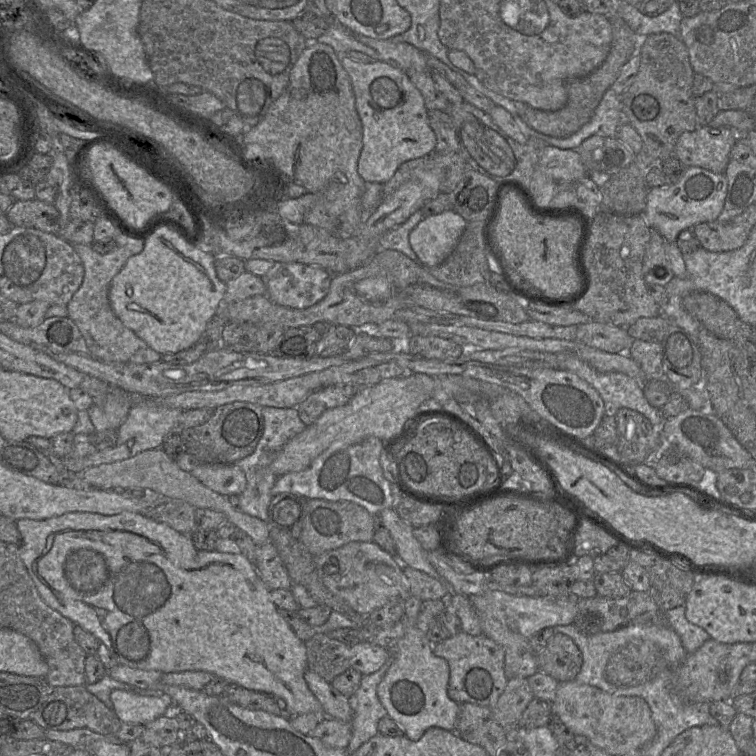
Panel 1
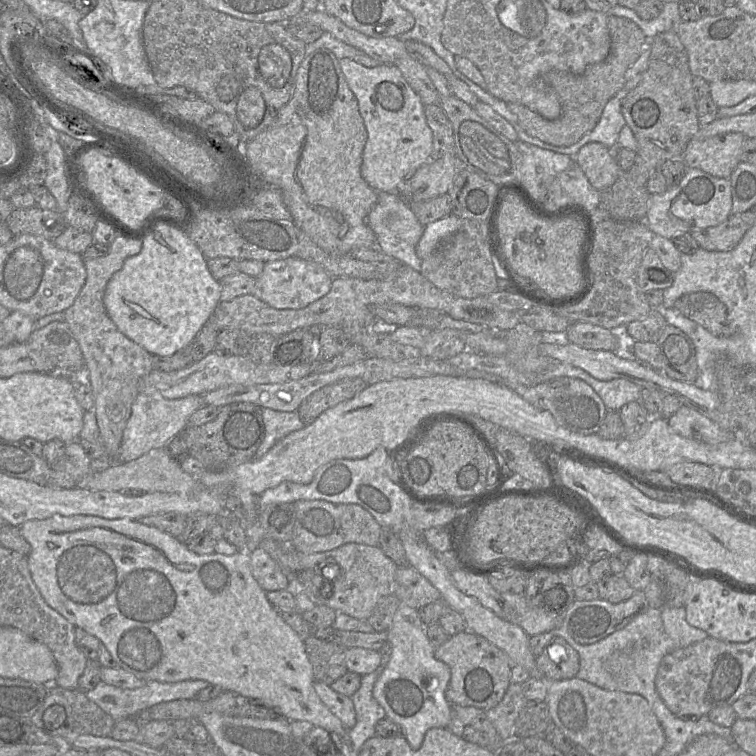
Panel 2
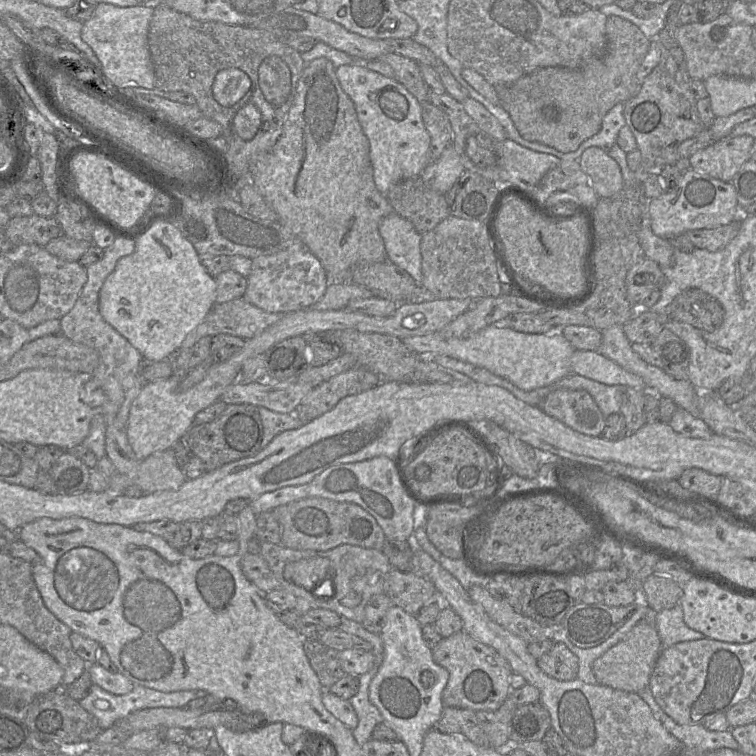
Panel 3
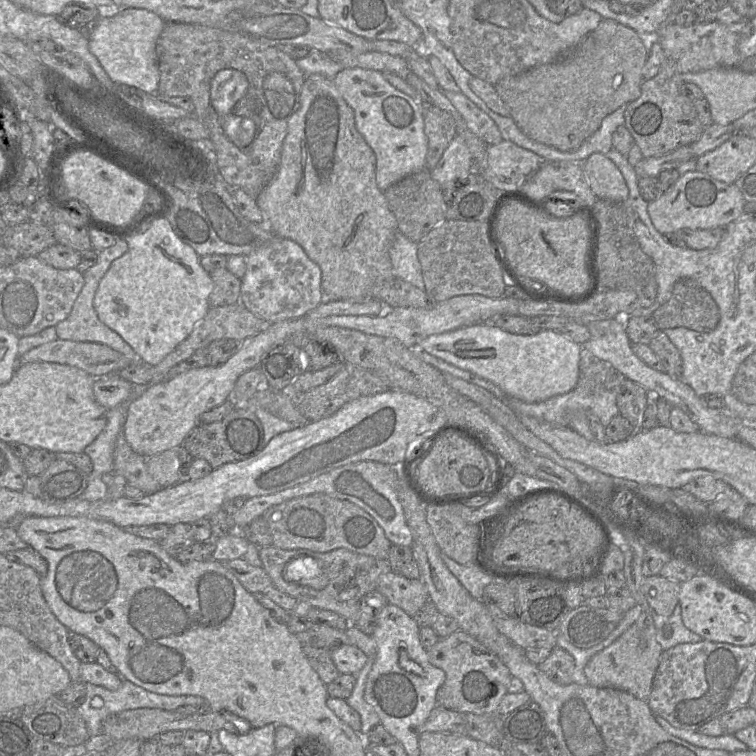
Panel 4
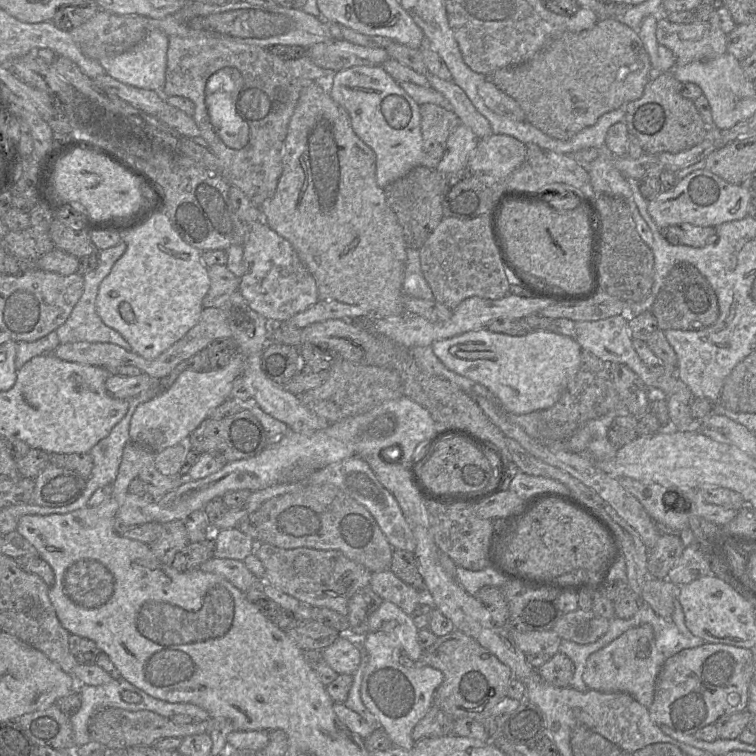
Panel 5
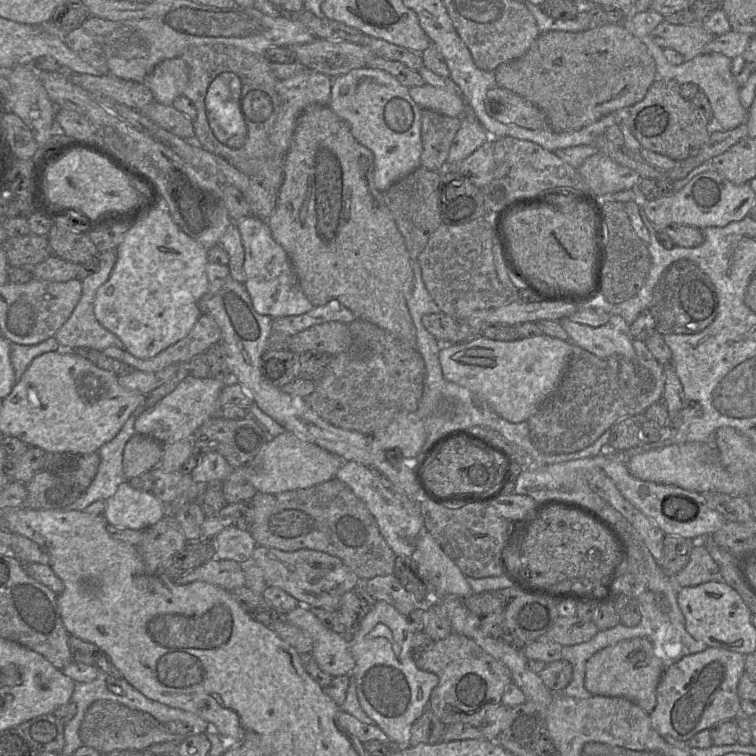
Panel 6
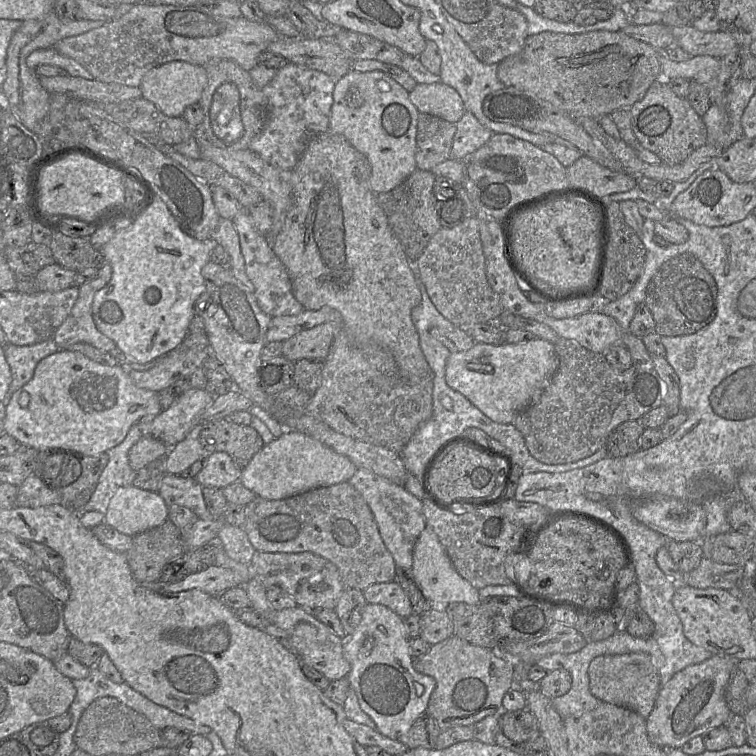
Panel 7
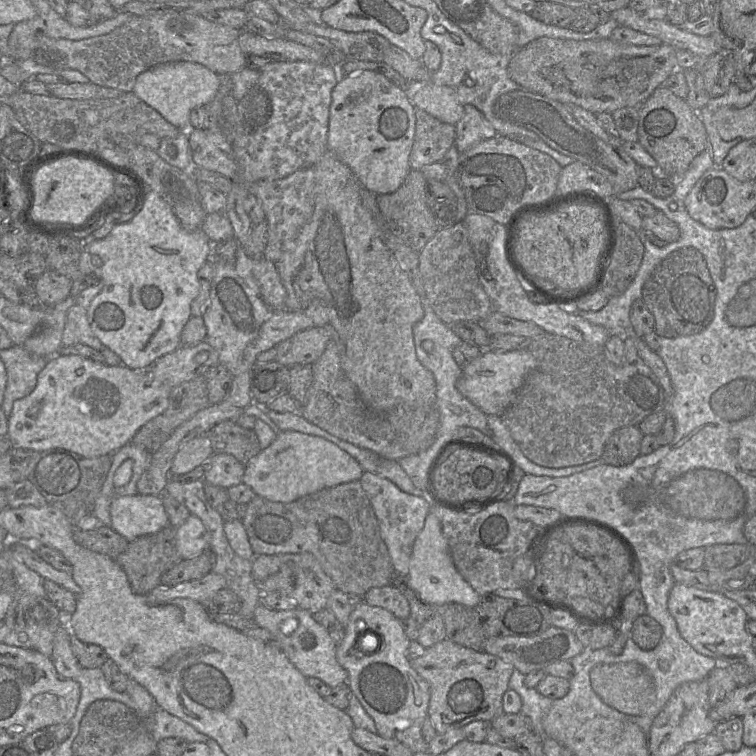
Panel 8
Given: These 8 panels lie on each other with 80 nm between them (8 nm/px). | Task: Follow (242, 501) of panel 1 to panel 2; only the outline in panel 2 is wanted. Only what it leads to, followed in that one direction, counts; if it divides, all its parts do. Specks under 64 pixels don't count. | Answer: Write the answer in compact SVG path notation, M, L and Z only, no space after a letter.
M263 407L261 413L264 422L264 438L253 459L261 458L277 441L290 432L304 427L296 411L283 412Z

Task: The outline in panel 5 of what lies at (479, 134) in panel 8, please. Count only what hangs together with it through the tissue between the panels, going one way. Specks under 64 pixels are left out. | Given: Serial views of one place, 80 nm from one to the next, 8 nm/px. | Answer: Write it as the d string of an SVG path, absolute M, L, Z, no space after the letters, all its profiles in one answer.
M459 124L449 136L443 158L436 170L443 175L465 172L479 140L469 127Z

